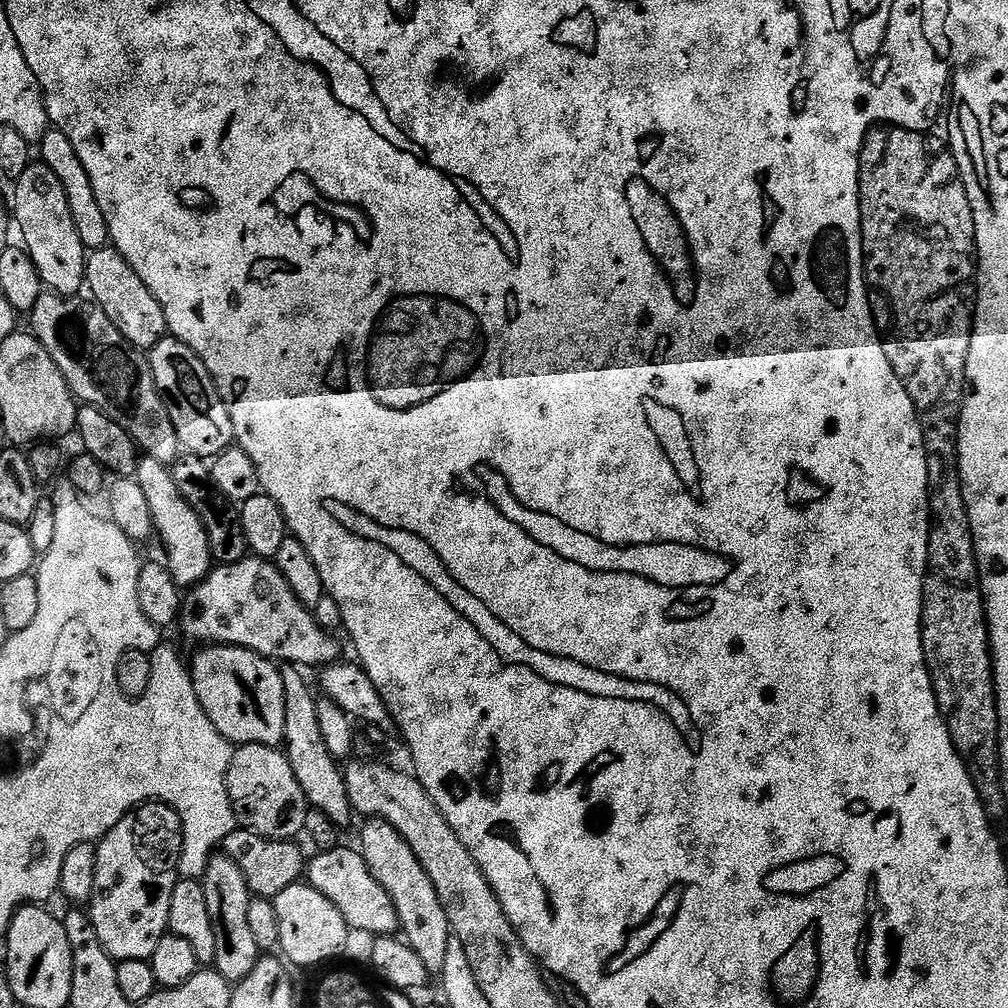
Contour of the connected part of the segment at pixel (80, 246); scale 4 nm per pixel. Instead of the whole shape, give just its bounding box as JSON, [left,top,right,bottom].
[12,162,88,295]

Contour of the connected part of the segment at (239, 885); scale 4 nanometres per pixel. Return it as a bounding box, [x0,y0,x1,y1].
[203,854,262,982]

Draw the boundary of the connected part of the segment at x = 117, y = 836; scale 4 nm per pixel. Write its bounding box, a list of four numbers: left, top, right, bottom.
[90,802,184,961]

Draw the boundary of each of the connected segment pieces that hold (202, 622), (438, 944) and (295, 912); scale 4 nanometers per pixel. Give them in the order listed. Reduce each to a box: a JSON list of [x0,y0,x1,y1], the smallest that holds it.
[[178,558,341,669],[358,818,452,973],[274,882,350,968]]

